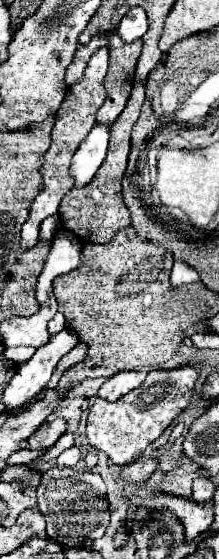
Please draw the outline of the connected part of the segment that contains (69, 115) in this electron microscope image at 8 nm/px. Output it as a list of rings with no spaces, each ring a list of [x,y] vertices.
[[[99,49],[87,63],[87,69],[85,69],[85,79],[79,81],[77,85],[69,87],[67,89],[67,95],[57,111],[57,121],[55,121],[55,127],[53,127],[53,143],[49,147],[49,151],[45,153],[45,165],[41,169],[41,175],[43,175],[43,191],[41,195],[37,195],[37,199],[33,201],[33,207],[29,209],[29,219],[27,223],[23,225],[23,231],[21,231],[21,247],[29,249],[37,243],[39,239],[39,225],[45,217],[51,217],[57,213],[57,207],[63,199],[63,195],[75,185],[73,183],[73,177],[69,173],[69,165],[71,165],[71,159],[75,155],[75,151],[79,149],[79,145],[83,143],[83,139],[89,135],[89,131],[93,129],[93,125],[97,123],[95,115],[97,115],[97,109],[101,107],[101,103],[107,99],[107,93],[105,93],[105,85],[103,85],[103,79],[107,75],[107,53],[109,49]]]

